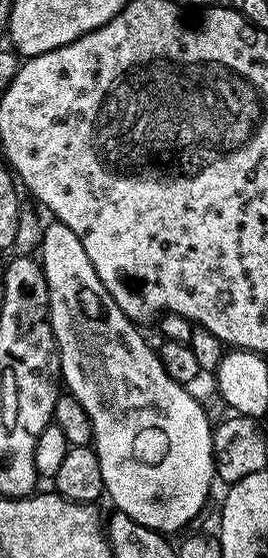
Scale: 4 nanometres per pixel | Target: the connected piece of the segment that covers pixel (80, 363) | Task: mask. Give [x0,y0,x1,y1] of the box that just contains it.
[38,222,217,534]

